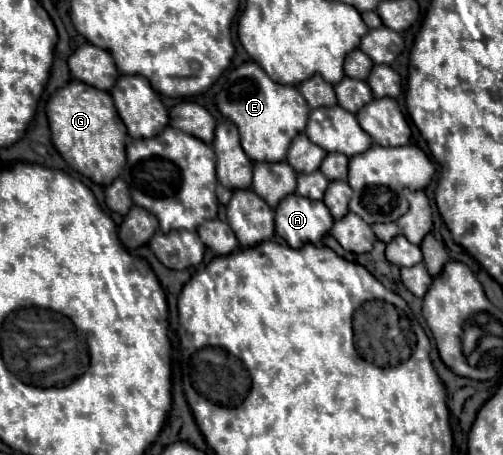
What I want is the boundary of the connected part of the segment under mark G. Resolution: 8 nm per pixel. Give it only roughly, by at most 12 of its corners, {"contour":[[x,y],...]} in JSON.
{"contour":[[79,80],[45,110],[63,160],[109,186],[127,162],[111,94]]}

